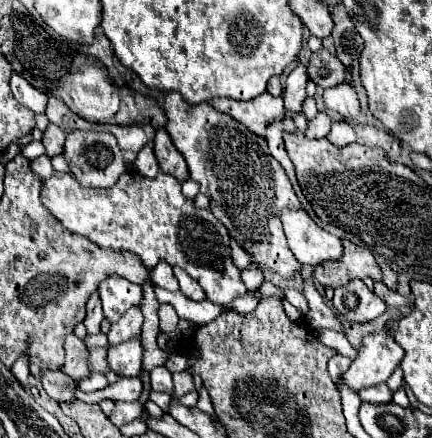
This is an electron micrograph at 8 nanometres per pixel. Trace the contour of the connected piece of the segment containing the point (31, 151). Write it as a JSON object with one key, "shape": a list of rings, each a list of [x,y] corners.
{"shape":[[[31,141],[31,143],[27,143],[27,145],[23,145],[19,149],[19,155],[23,155],[25,159],[35,159],[35,157],[39,157],[43,153],[45,153],[45,149],[43,149],[41,141]]]}

